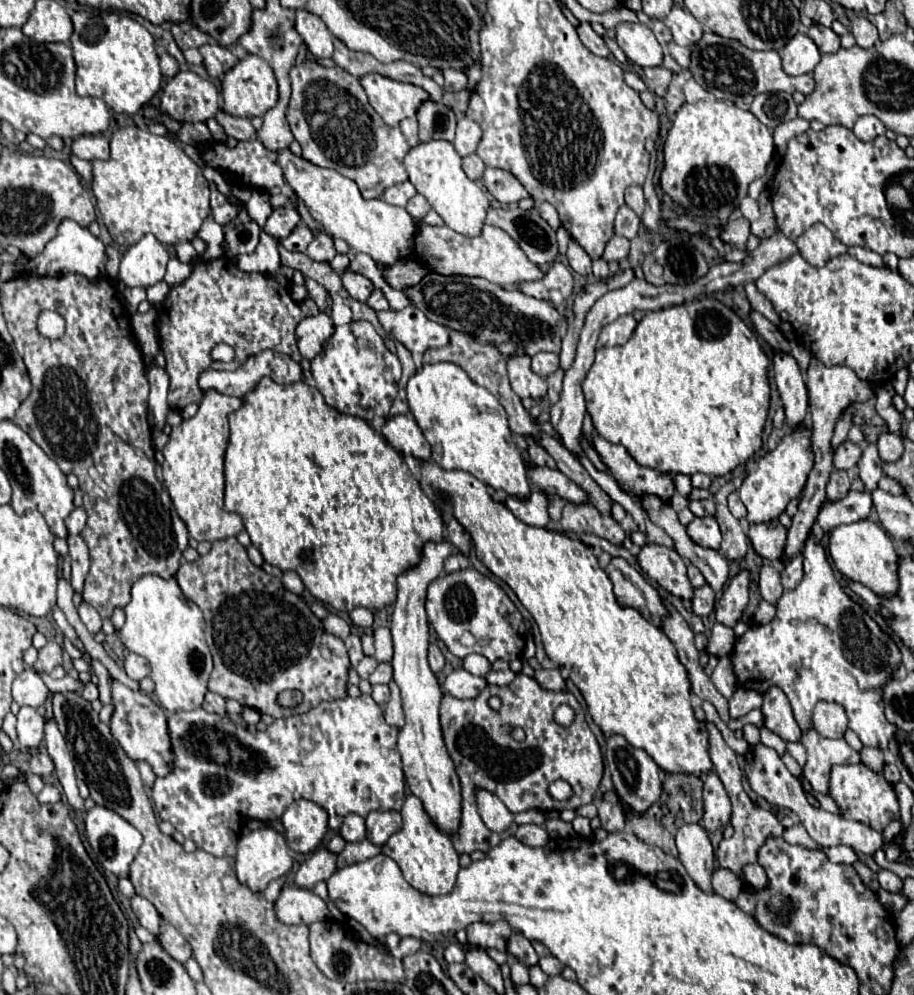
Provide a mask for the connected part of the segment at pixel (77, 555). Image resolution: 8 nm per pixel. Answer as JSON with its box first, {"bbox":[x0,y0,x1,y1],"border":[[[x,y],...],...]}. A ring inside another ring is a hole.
{"bbox":[68,535,90,591],"border":[[[68,535],[68,545],[70,545],[70,559],[72,559],[70,583],[72,583],[74,591],[82,591],[82,583],[84,583],[88,569],[90,569],[88,547],[80,535]]]}

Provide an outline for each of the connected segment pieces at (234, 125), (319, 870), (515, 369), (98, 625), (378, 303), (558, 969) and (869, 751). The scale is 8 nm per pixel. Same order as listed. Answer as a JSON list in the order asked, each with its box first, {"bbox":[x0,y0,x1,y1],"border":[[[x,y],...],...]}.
[{"bbox":[216,109,256,141],"border":[[[218,109],[216,121],[222,125],[226,135],[234,137],[236,141],[246,141],[246,139],[256,137],[256,129],[252,127],[250,119],[246,119],[246,117],[234,117],[234,115],[228,115],[222,109]]]},{"bbox":[296,849,336,889],"border":[[[318,849],[306,859],[300,869],[296,871],[296,885],[300,889],[312,889],[318,881],[326,881],[336,871],[336,855],[328,853],[326,849]]]},{"bbox":[508,355,546,399],"border":[[[516,355],[508,357],[508,377],[512,383],[512,389],[518,397],[530,395],[534,399],[542,399],[546,395],[546,379],[536,375],[530,369],[530,357],[528,355]]]},{"bbox":[78,603,102,635],"border":[[[82,603],[82,605],[78,607],[78,613],[80,613],[82,623],[88,627],[88,631],[90,631],[92,635],[96,635],[96,633],[102,629],[102,617],[98,615],[98,611],[96,611],[94,607],[90,607],[88,603]]]},{"bbox":[366,289,390,311],"border":[[[376,289],[366,303],[368,303],[374,311],[382,311],[382,309],[388,309],[388,307],[390,307],[390,305],[388,305],[388,299],[384,297],[384,293],[382,293],[380,289]]]},{"bbox":[538,955,564,975],"border":[[[554,955],[542,957],[538,965],[540,965],[540,969],[542,969],[546,975],[558,975],[558,973],[562,973],[562,969],[564,969],[564,965],[562,965]]]},{"bbox":[860,747,884,773],"border":[[[864,747],[860,751],[860,757],[862,757],[862,763],[878,773],[882,773],[882,765],[884,765],[884,755],[882,755],[882,749],[880,747]]]}]

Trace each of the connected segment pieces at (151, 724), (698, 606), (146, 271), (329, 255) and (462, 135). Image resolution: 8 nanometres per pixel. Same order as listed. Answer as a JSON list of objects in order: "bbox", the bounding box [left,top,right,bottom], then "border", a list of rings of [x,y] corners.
[{"bbox":[110,679,174,777],"border":[[[110,679],[110,685],[112,685],[112,705],[114,705],[114,713],[110,719],[112,735],[118,739],[118,743],[132,761],[136,763],[146,761],[156,777],[166,777],[174,769],[174,753],[162,707],[142,691],[132,691],[122,683],[118,683],[116,679]]]},{"bbox":[692,583,716,617],"border":[[[706,583],[698,589],[694,589],[694,595],[692,595],[692,611],[700,617],[706,617],[714,611],[714,605],[716,605],[716,597],[714,597],[714,591],[712,587]]]},{"bbox":[120,235,168,289],"border":[[[144,235],[138,243],[130,245],[128,251],[122,255],[120,279],[128,287],[146,289],[162,281],[168,259],[168,249],[154,235]]]},{"bbox":[306,233,336,263],"border":[[[318,233],[318,235],[314,237],[314,241],[308,245],[306,255],[308,255],[312,261],[318,261],[318,263],[330,263],[330,261],[334,259],[334,255],[336,255],[332,237],[326,235],[326,233]]]},{"bbox":[452,117,482,157],"border":[[[464,117],[464,119],[458,121],[456,137],[454,137],[452,145],[464,157],[464,155],[470,155],[470,153],[476,151],[480,139],[482,139],[482,129],[478,127],[478,123],[468,119],[468,117]]]}]

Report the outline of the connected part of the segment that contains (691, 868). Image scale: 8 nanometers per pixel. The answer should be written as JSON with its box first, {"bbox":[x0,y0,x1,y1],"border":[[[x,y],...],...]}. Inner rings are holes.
{"bbox":[676,823,714,891],"border":[[[700,823],[682,825],[676,833],[676,847],[680,853],[678,859],[694,883],[698,883],[702,891],[712,891],[710,879],[714,871],[714,849]]]}

